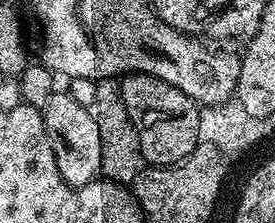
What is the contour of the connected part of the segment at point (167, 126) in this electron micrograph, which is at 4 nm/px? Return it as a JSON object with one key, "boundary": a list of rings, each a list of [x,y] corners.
{"boundary":[[[131,73],[121,81],[123,105],[135,129],[144,162],[152,166],[172,165],[188,157],[197,143],[200,106],[177,87],[147,73]]]}

